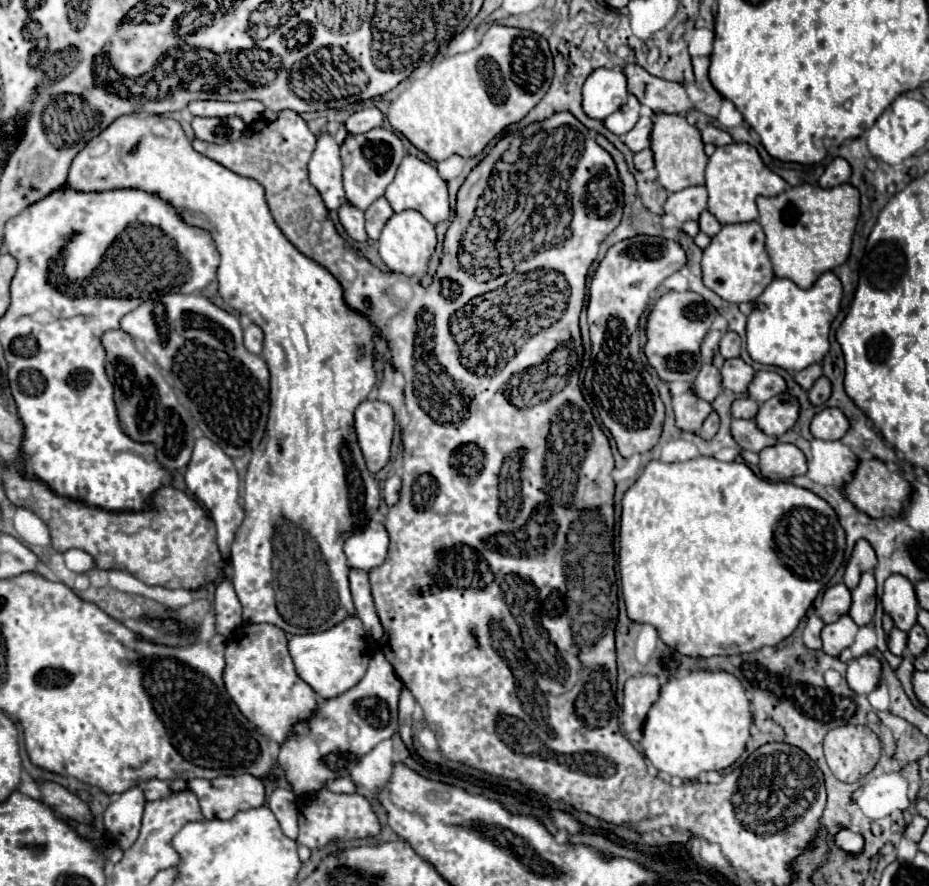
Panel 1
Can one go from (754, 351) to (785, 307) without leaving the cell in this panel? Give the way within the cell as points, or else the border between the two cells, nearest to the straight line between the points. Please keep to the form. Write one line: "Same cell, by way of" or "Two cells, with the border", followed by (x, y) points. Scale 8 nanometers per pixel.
Same cell, by way of (792, 321)

